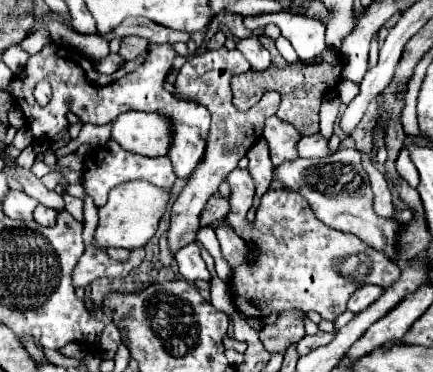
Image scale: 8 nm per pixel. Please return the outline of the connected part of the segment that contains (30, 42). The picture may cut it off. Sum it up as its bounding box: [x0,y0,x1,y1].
[20,25,52,55]

